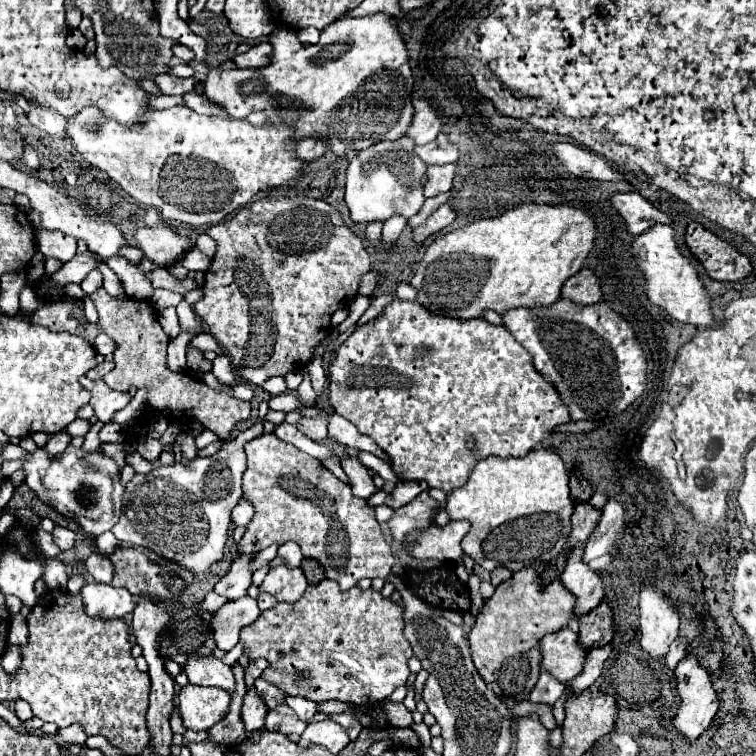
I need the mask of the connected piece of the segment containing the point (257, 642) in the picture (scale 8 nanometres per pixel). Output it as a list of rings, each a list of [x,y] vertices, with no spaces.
[[[324,578],[320,584],[308,586],[298,602],[278,602],[272,610],[262,612],[252,626],[242,630],[240,640],[246,644],[244,654],[248,654],[250,660],[266,658],[270,662],[270,668],[264,670],[262,678],[280,686],[286,696],[304,696],[314,702],[340,700],[354,706],[374,706],[388,700],[410,676],[408,660],[412,658],[412,646],[404,638],[402,614],[404,606],[396,604],[392,598],[384,598],[380,590],[360,590],[354,586],[352,590],[342,592],[336,580]]]

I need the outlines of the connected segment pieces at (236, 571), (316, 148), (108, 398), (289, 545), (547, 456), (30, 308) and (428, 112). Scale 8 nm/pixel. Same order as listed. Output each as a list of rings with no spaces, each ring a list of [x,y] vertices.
[[[236,552],[230,572],[224,578],[220,578],[220,582],[214,586],[214,590],[218,594],[226,596],[228,600],[238,600],[238,598],[246,596],[248,588],[252,586],[252,574],[254,574],[254,570],[250,568],[252,560],[254,560],[254,554]]]
[[[308,136],[308,138],[298,142],[298,156],[306,162],[312,162],[326,152],[326,146],[328,146],[328,142],[324,142],[324,138]]]
[[[86,376],[80,378],[80,384],[92,392],[92,400],[90,400],[90,406],[94,408],[98,420],[102,420],[104,424],[110,422],[114,418],[114,414],[118,410],[122,410],[132,398],[128,392],[116,392],[112,388],[106,386],[104,380],[90,380]]]
[[[284,542],[278,550],[278,556],[288,564],[288,566],[300,566],[302,562],[302,552],[300,546],[296,546],[296,542]]]
[[[552,448],[530,450],[522,458],[498,458],[490,456],[476,464],[468,482],[450,492],[446,500],[446,510],[452,520],[470,520],[472,528],[464,536],[462,550],[474,562],[484,564],[490,560],[490,572],[498,566],[506,566],[512,572],[518,572],[526,566],[556,562],[564,546],[568,544],[568,536],[572,530],[570,516],[574,512],[574,500],[568,488],[568,470],[562,458]]]
[[[24,286],[24,288],[20,290],[20,308],[22,308],[22,312],[32,314],[32,312],[38,310],[40,306],[42,306],[42,302],[36,298],[34,290],[32,290],[30,286]]]
[[[414,100],[414,110],[414,122],[406,136],[410,136],[416,144],[428,144],[440,134],[442,122],[428,100]]]

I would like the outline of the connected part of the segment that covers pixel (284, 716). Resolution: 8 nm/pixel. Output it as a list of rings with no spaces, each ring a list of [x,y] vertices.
[[[282,704],[276,710],[268,712],[266,728],[270,732],[280,732],[280,734],[302,734],[306,722],[302,722],[288,704]]]

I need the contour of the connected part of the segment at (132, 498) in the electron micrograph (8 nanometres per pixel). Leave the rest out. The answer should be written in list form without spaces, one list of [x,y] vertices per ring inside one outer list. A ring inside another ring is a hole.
[[[256,422],[234,440],[224,442],[224,448],[214,456],[194,458],[186,464],[156,466],[146,474],[134,474],[122,498],[126,512],[116,524],[118,542],[152,550],[164,560],[180,564],[194,576],[208,572],[212,564],[224,558],[224,544],[232,524],[230,514],[242,498],[242,474],[246,470],[244,444],[262,434],[264,426]],[[128,502],[142,502],[142,508],[128,506]]]

